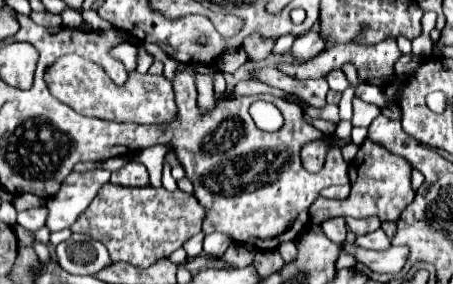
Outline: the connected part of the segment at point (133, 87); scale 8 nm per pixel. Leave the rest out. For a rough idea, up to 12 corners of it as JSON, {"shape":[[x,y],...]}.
{"shape":[[77,54],[45,70],[49,92],[83,116],[159,124],[177,112],[163,74],[115,86]]}

